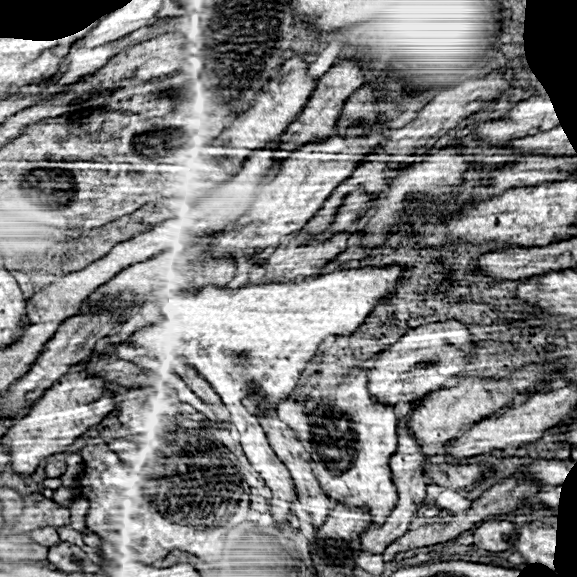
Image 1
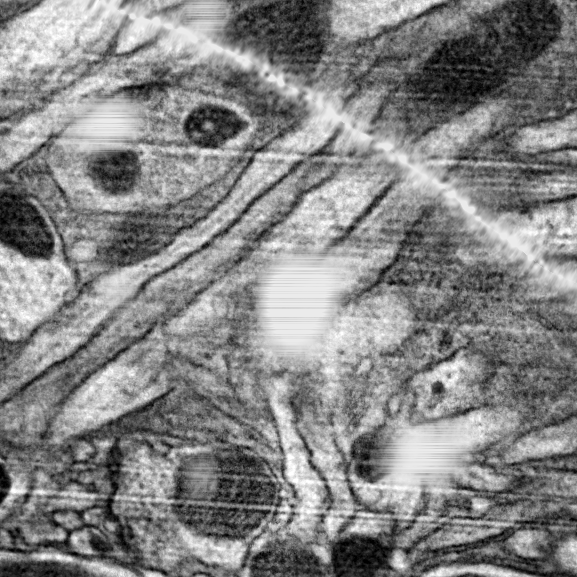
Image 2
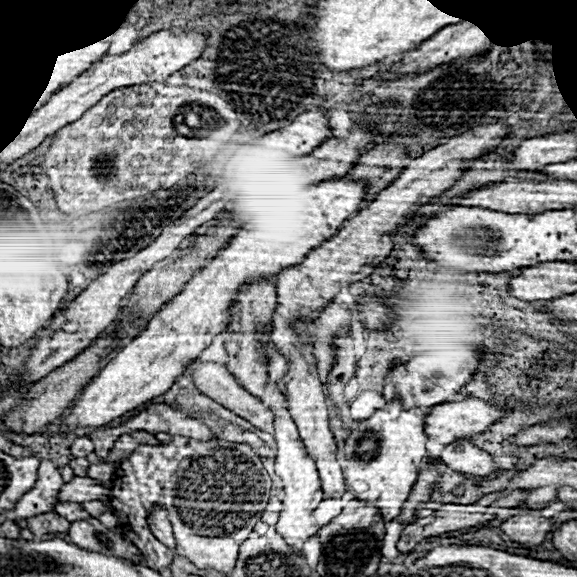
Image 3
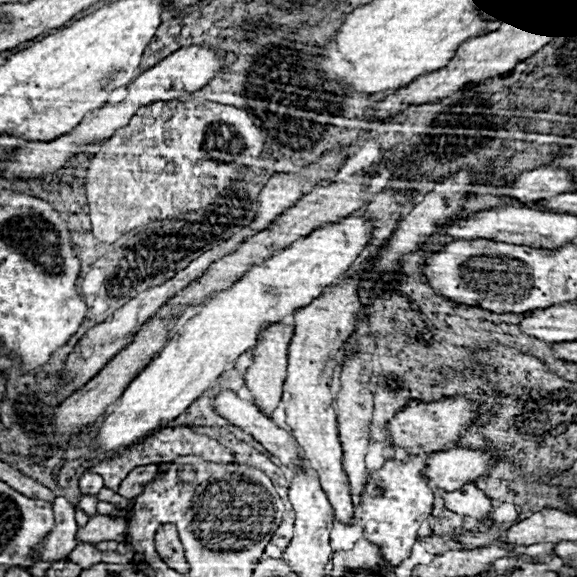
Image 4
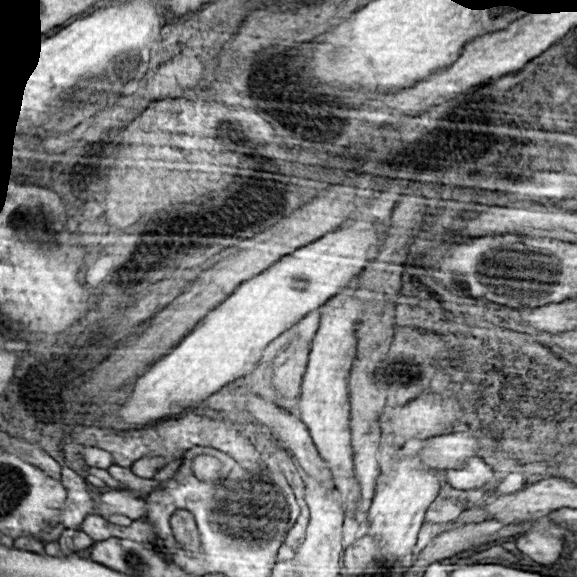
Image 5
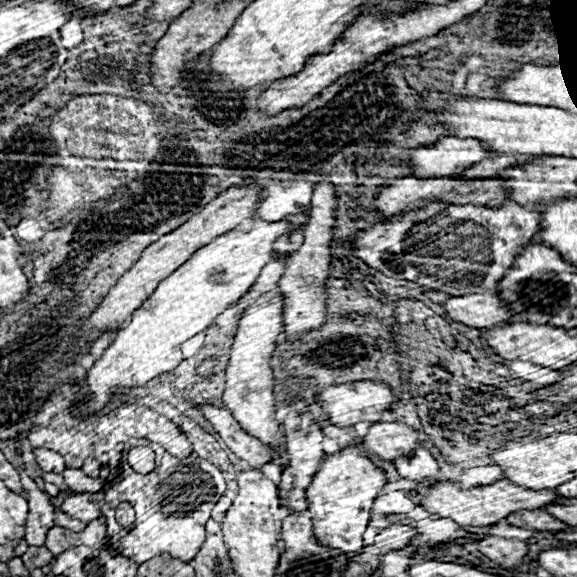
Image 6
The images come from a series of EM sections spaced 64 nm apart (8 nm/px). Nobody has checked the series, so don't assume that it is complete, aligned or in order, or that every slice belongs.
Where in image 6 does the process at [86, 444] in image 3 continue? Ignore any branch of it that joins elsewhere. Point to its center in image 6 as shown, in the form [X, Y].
[50, 462]

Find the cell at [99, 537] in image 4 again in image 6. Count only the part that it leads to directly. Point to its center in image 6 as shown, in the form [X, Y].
[87, 508]

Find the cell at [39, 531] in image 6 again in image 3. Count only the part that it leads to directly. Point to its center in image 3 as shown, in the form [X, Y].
[42, 499]

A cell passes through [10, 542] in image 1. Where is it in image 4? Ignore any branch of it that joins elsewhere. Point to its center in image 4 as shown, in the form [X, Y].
[60, 571]

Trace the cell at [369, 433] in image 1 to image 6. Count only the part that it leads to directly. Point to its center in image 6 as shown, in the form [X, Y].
[341, 497]

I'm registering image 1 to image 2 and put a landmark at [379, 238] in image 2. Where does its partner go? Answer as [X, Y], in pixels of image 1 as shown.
[332, 230]

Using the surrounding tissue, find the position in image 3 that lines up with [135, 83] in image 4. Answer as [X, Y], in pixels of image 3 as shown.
[106, 67]

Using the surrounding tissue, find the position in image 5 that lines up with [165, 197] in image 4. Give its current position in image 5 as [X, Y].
[186, 184]

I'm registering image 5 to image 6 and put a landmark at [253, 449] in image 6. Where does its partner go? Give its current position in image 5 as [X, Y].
[324, 472]

